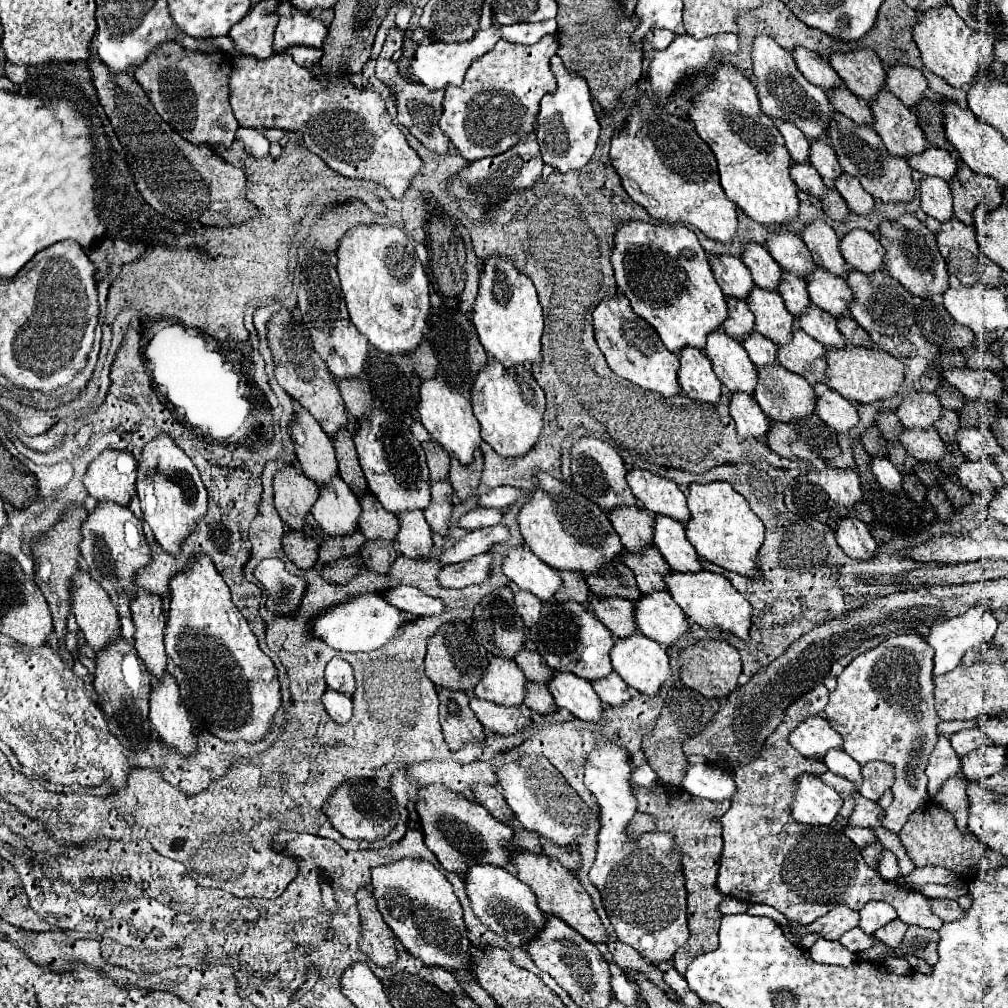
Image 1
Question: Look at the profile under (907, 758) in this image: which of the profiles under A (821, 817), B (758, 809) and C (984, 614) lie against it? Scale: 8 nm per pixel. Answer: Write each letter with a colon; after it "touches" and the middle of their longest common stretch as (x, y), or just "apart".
A: apart
B: touches (827, 702)
C: touches (933, 654)

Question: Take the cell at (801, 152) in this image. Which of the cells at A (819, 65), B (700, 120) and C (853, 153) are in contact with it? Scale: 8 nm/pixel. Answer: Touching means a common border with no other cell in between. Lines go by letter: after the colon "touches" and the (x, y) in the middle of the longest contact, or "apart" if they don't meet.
A: apart
B: touches (784, 143)
C: apart

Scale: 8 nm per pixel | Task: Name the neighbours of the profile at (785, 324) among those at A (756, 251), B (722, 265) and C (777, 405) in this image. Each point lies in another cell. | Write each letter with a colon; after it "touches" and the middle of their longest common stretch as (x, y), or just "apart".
A: touches (766, 289)
B: touches (750, 292)
C: apart

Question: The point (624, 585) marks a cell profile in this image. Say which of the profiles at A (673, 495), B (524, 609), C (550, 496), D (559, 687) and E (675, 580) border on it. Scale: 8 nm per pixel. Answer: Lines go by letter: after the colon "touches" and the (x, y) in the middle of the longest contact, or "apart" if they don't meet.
A: apart
B: apart
C: touches (603, 568)
D: apart
E: apart

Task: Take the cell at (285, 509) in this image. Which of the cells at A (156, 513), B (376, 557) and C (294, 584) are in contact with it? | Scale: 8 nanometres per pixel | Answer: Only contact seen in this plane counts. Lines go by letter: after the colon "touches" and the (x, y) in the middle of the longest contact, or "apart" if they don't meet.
A: apart
B: apart
C: apart

